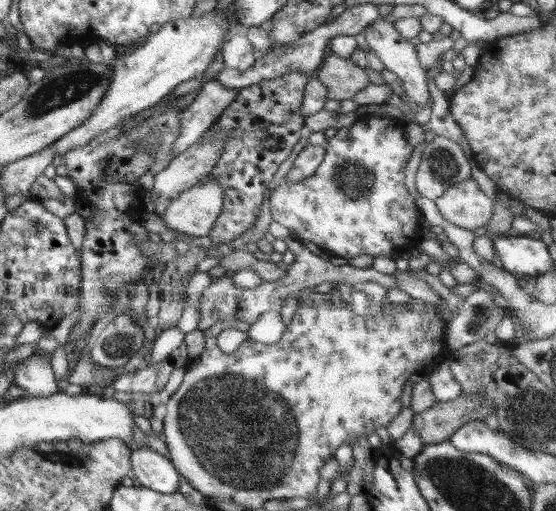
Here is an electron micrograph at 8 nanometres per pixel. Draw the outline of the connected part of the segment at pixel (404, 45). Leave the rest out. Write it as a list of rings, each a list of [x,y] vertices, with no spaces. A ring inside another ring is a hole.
[[[381,17],[370,23],[364,31],[367,45],[377,54],[377,57],[382,61],[383,67],[395,73],[398,79],[401,79],[405,83],[403,85],[403,89],[405,89],[405,93],[407,94],[405,100],[410,105],[417,104],[422,108],[431,97],[429,90],[427,90],[427,79],[424,77],[426,71],[419,63],[416,47],[408,39],[402,37],[394,28],[393,22],[385,21]]]

